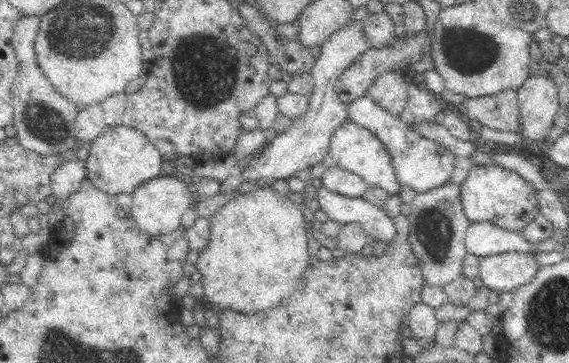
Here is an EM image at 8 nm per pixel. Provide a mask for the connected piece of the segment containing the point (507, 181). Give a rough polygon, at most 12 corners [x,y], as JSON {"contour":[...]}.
{"contour":[[497,163],[461,182],[470,223],[512,233],[542,211],[534,183]]}

